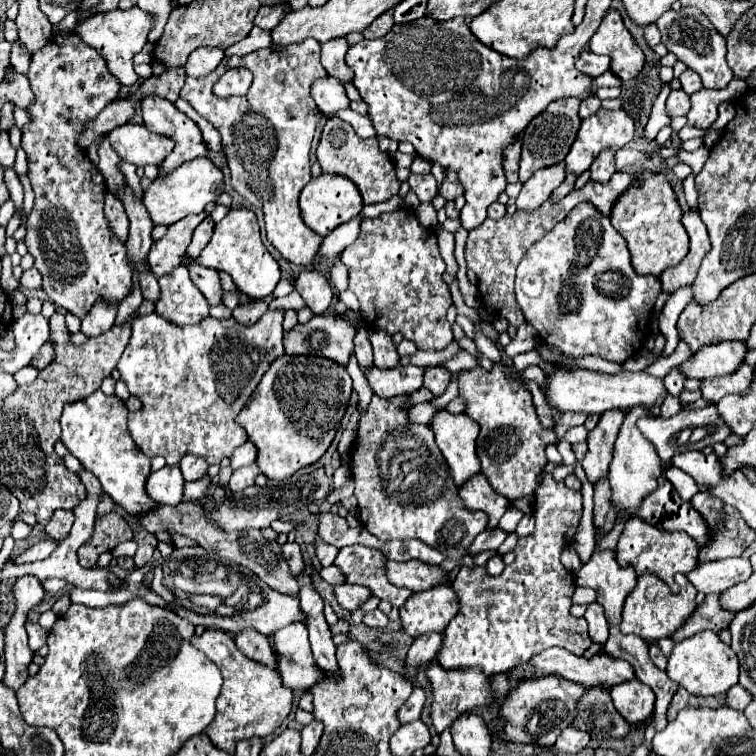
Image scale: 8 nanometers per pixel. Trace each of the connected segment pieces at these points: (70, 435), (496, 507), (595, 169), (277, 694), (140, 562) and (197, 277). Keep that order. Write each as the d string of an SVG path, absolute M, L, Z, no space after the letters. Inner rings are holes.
M97 390L85 400L65 404L61 416L61 442L83 464L85 470L97 476L103 492L109 494L115 504L119 504L131 518L139 518L145 512L155 510L159 504L147 498L145 482L151 474L151 458L135 448L135 442L127 430L127 414L129 410L121 398L105 396L101 390Z
M477 474L467 484L463 484L463 488L459 488L459 496L467 508L483 510L489 516L487 530L497 526L499 518L507 512L507 506L509 506L509 502L503 496L493 492L493 488L489 486L483 474Z
M605 148L595 162L591 164L591 180L593 182L607 182L611 178L611 174L615 172L615 150Z
M205 630L201 636L193 636L191 644L201 650L211 662L215 662L223 674L223 690L217 698L217 714L215 720L205 728L205 734L217 748L233 754L239 740L253 736L265 738L283 724L291 712L293 690L281 684L277 670L243 656L233 638L223 630Z
M149 544L139 546L139 548L137 548L137 552L135 552L135 556L133 556L135 566L137 566L137 568L143 568L143 566L145 566L145 564L151 560L153 552L155 552L155 548L153 548L153 546L149 546Z
M187 262L185 266L187 266L187 270L189 270L189 276L191 276L193 284L199 288L199 292L203 292L205 300L209 302L209 306L221 304L223 288L221 288L221 284L219 284L219 274L217 274L217 270L205 268L205 266L197 264L197 262Z

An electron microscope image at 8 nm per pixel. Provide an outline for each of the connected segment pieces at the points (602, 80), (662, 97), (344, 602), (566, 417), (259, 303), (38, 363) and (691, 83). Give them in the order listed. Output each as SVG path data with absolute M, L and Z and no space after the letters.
M605 72L599 78L593 78L593 82L595 82L593 88L601 88L601 86L621 86L621 80L613 72Z
M669 83L662 84L662 89L655 102L653 102L651 114L647 126L645 126L645 138L647 138L647 140L653 140L663 126L668 126L671 123L672 119L669 114L667 114L665 107L667 94L670 94L671 91L672 89Z
M343 584L343 586L335 586L333 588L333 594L335 594L335 600L341 608L345 608L347 612L353 612L357 610L369 596L371 592L367 588L361 588L361 586L351 586L351 584Z
M567 412L567 414L561 414L559 422L555 424L557 438L561 440L561 438L563 438L563 434L565 434L571 426L579 426L579 424L581 424L581 420L585 420L585 418L587 418L587 414L583 414L583 412Z
M253 300L253 302L237 306L233 310L233 318L239 324L253 324L253 322L257 322L267 312L267 308L269 308L267 300Z
M46 342L32 358L30 365L42 370L51 360L53 360L53 346L50 342Z
M685 70L685 72L679 76L679 80L681 80L681 88L683 88L687 94L693 94L693 92L697 92L697 90L703 88L699 76L697 76L693 70Z

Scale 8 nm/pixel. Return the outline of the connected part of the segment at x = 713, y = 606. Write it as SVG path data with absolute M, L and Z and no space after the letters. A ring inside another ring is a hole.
M707 594L705 602L695 608L695 612L685 620L685 624L671 636L671 640L677 644L697 632L711 630L711 632L721 632L729 628L731 620L735 618L735 612L727 612L721 602L721 594Z

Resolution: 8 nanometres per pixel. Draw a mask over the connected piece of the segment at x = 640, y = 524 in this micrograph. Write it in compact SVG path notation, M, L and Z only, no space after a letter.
M631 518L625 522L623 534L617 544L617 562L621 568L631 566L637 572L637 576L655 574L671 588L671 592L679 592L679 586L675 584L673 576L677 572L681 572L681 574L691 572L697 566L697 554L699 554L697 542L691 536L687 536L685 532L659 530L641 518Z

